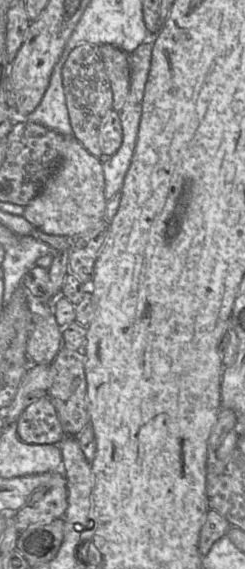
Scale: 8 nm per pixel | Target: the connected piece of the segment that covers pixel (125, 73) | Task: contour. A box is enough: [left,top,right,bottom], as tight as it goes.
[98,44,131,112]

